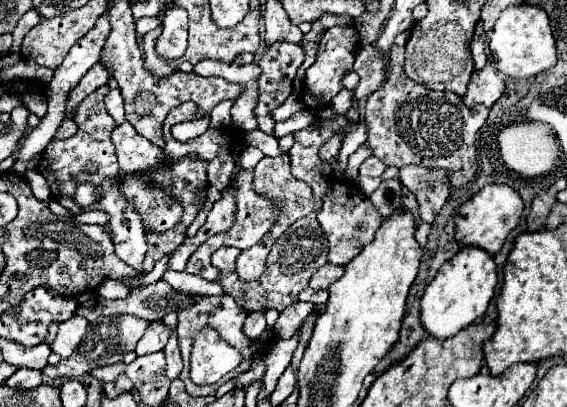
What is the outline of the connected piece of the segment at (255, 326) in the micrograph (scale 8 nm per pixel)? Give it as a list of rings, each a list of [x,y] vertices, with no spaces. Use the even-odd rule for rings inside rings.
[[[255,311],[255,313],[249,313],[249,315],[247,315],[245,325],[243,325],[245,335],[249,335],[251,339],[253,339],[253,337],[257,339],[265,329],[267,329],[267,323],[265,323],[265,311]]]

